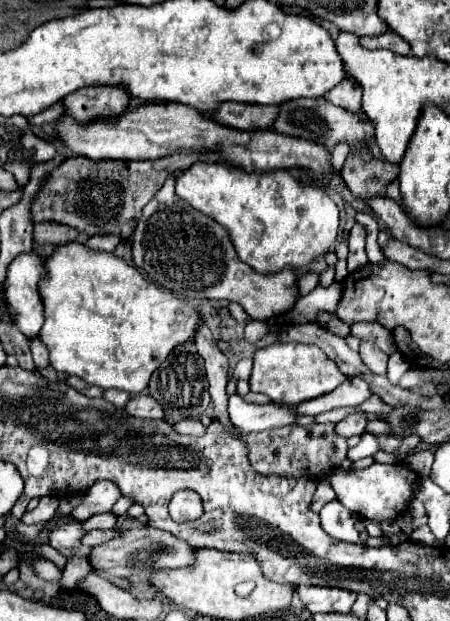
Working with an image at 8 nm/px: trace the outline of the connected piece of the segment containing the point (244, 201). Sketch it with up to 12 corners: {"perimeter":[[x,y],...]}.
{"perimeter":[[197,162],[175,192],[259,274],[307,270],[339,210],[287,170]]}

